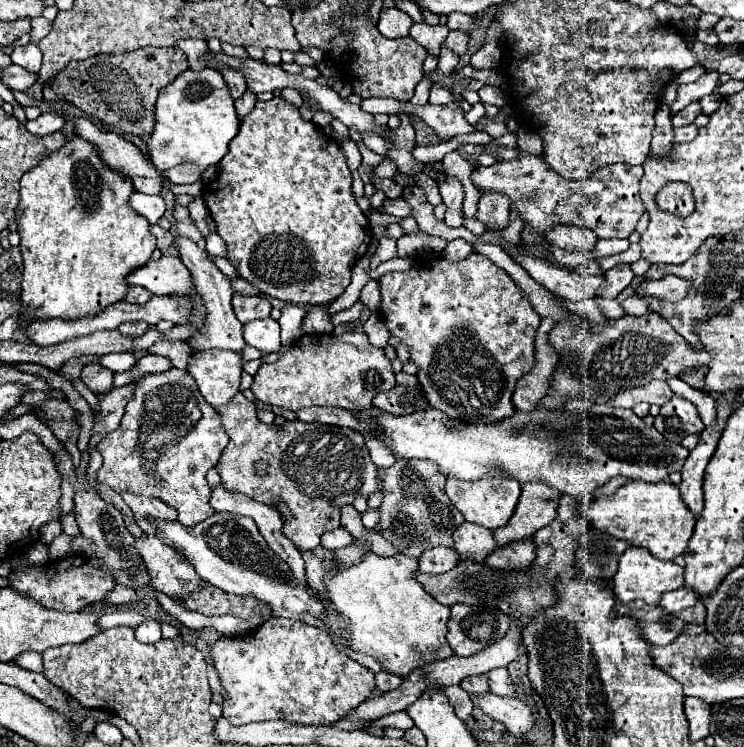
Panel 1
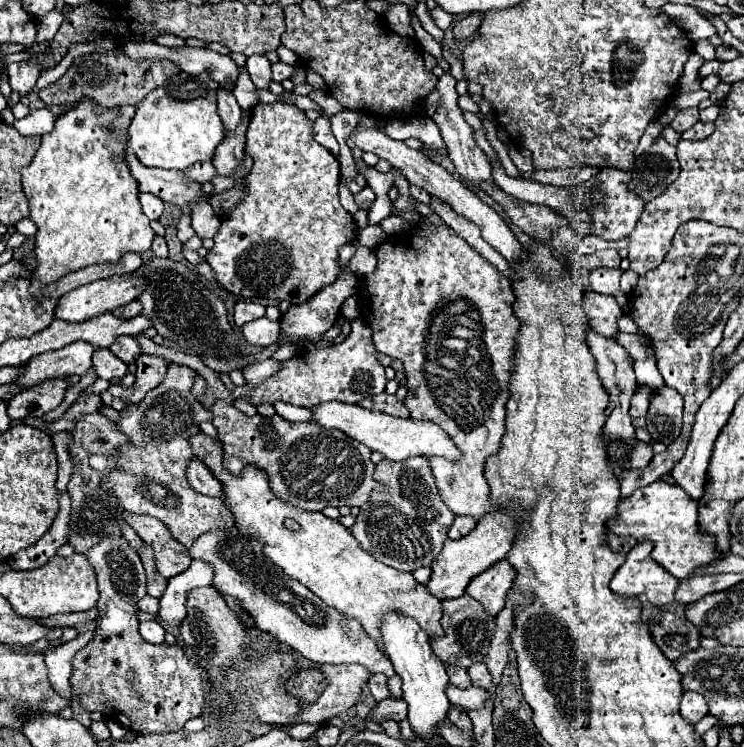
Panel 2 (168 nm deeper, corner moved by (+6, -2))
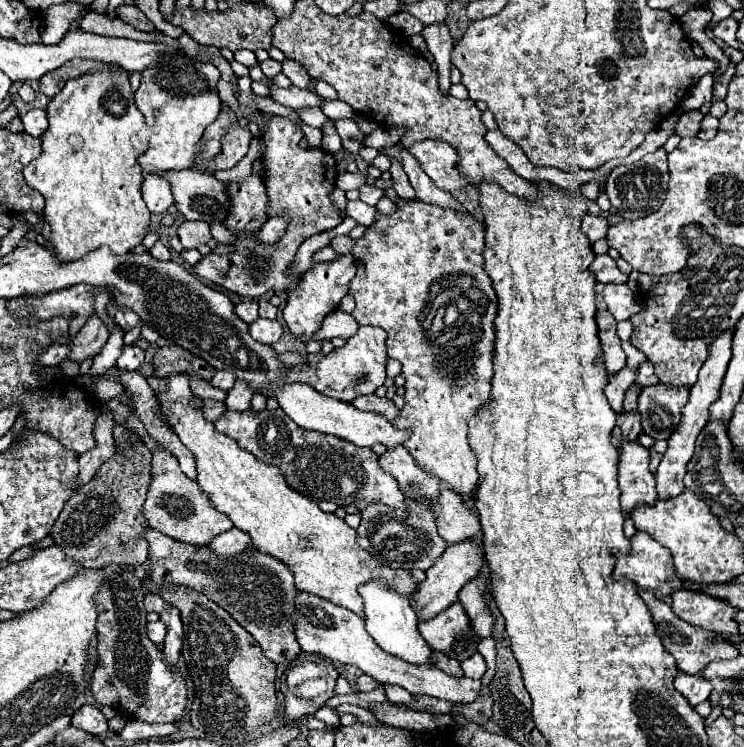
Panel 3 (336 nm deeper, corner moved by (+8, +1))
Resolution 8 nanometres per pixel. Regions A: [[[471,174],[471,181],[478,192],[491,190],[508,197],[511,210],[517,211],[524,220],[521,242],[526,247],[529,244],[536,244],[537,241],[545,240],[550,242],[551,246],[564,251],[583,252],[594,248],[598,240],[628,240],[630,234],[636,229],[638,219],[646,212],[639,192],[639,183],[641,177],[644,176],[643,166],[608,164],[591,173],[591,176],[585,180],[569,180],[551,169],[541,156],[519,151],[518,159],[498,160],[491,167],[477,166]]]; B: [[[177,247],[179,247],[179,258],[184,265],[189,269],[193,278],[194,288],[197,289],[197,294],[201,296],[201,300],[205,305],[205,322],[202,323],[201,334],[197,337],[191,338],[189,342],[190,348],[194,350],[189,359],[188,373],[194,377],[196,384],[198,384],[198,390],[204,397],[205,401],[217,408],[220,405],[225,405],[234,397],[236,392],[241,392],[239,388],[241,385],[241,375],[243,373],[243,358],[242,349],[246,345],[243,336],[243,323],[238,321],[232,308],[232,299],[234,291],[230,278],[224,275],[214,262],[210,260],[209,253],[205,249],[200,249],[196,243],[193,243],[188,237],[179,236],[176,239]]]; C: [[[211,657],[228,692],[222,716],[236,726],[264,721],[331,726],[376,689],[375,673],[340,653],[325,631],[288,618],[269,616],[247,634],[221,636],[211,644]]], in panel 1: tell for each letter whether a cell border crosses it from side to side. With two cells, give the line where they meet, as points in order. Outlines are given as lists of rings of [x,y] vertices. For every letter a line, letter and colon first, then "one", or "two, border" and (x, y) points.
A: two, border (545, 239), (544, 233), (554, 225), (561, 223), (583, 225), (589, 228), (599, 239)
B: two, border (194, 351), (215, 347), (241, 352)
C: one

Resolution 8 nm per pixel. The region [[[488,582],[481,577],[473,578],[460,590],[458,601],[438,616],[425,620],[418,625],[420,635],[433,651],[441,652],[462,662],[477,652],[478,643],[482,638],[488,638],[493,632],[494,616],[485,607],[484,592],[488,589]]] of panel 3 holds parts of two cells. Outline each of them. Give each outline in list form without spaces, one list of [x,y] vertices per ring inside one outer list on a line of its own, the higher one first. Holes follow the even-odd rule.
[[[477,577],[468,582],[458,595],[458,601],[471,622],[472,631],[481,639],[491,636],[494,626],[493,613],[485,607],[484,602],[484,592],[488,588],[488,582]]]
[[[460,601],[438,616],[418,625],[420,635],[433,651],[462,662],[477,652],[481,638],[472,631],[471,622]]]

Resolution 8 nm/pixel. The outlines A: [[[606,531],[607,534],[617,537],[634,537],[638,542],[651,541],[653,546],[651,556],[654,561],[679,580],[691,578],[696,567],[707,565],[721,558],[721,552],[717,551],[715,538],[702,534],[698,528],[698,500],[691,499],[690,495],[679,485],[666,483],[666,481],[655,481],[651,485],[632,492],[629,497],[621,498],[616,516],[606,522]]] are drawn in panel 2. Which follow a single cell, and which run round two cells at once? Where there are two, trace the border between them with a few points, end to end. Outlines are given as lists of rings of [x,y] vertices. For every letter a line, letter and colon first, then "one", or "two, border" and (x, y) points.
A: one

